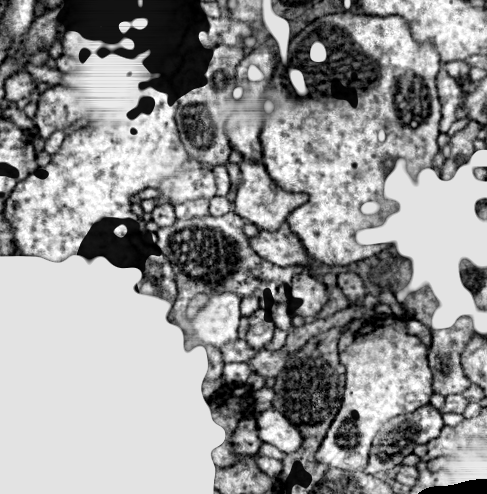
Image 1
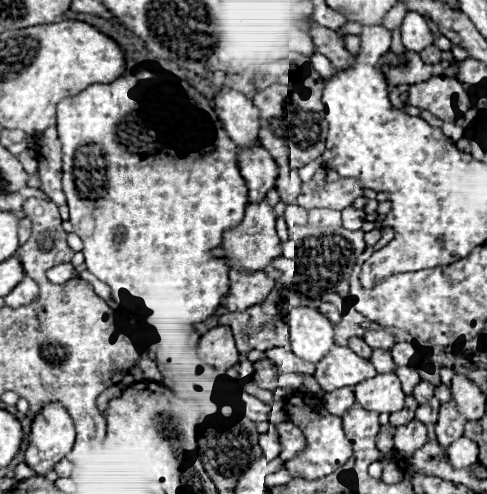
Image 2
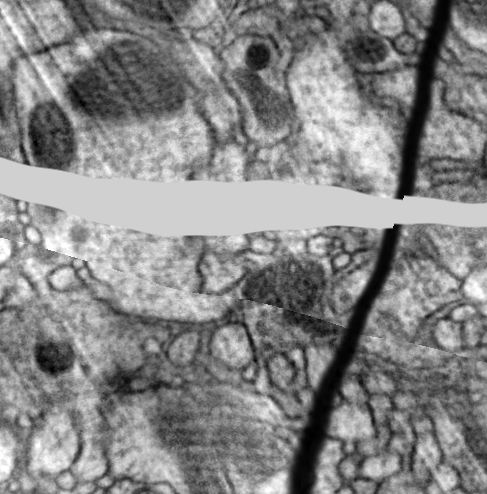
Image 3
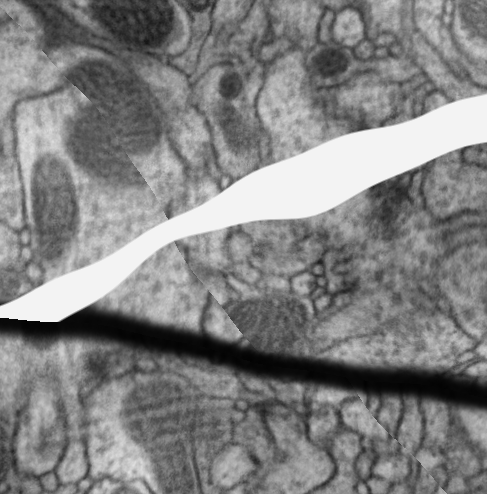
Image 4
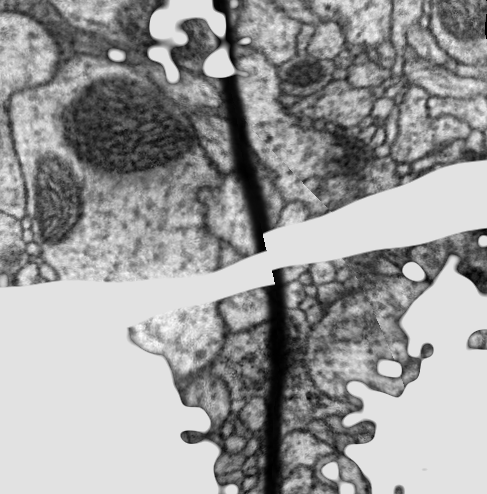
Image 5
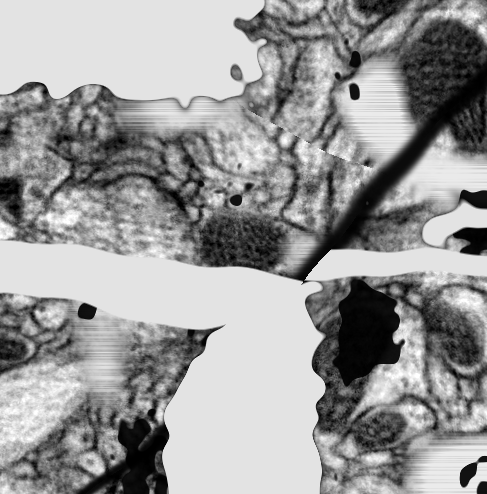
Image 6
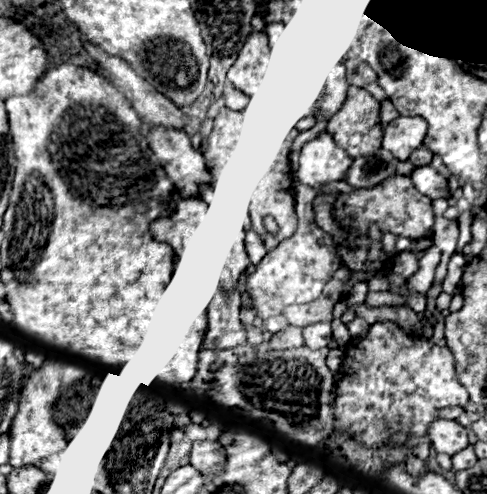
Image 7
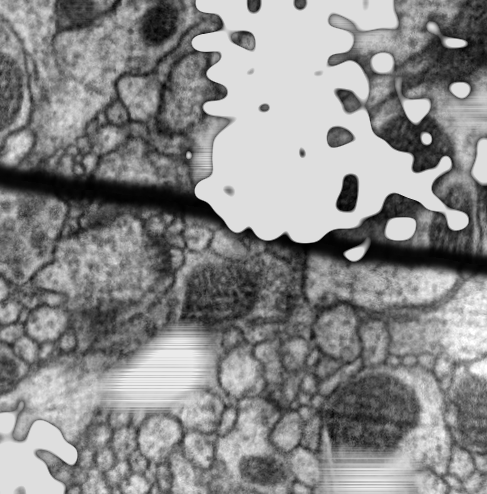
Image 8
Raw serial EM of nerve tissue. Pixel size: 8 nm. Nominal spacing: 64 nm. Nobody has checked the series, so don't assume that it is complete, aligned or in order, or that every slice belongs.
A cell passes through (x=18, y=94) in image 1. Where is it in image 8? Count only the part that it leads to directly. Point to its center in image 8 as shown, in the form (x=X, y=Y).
(x=110, y=138)

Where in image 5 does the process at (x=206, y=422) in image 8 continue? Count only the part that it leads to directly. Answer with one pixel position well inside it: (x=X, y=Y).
(x=299, y=449)

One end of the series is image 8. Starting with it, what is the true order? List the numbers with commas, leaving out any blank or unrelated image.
8, 7, 6, 5, 4, 3, 2, 1

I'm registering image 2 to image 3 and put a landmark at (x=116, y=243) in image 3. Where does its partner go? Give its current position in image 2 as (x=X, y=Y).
(x=153, y=247)

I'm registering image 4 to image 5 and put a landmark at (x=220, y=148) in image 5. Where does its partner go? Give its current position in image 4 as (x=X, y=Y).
(x=183, y=138)

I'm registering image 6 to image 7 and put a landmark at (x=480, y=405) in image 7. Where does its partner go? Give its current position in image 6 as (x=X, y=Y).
(x=23, y=229)

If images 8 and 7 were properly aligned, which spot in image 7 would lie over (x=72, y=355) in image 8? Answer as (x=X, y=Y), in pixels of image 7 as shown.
(x=416, y=461)

